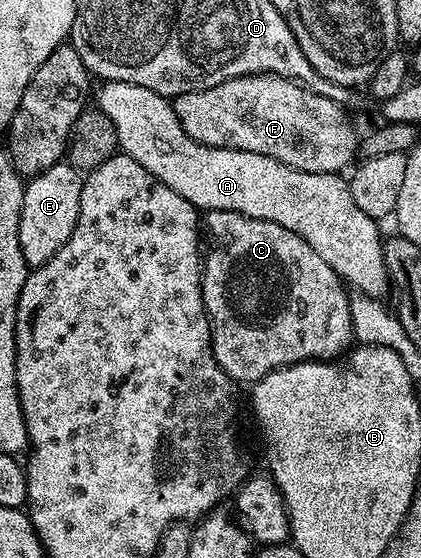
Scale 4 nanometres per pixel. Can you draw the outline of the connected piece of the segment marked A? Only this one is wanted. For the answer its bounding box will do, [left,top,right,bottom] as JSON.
[95,81,391,298]

